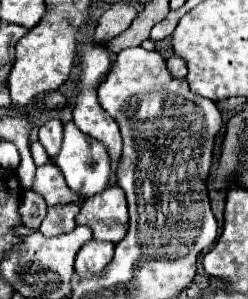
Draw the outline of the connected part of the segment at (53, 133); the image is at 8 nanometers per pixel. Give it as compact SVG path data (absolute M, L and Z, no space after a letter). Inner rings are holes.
M50 119L46 125L40 127L40 143L44 145L44 149L50 155L50 159L54 159L60 153L62 137L64 137L62 123L58 119Z

